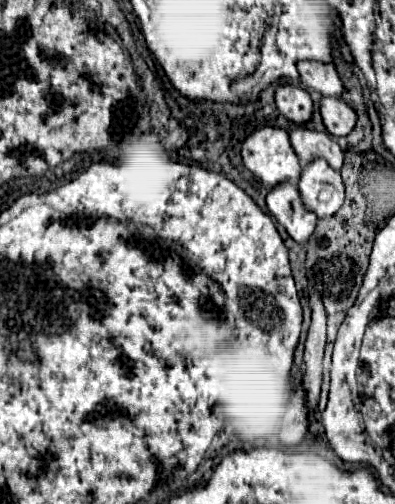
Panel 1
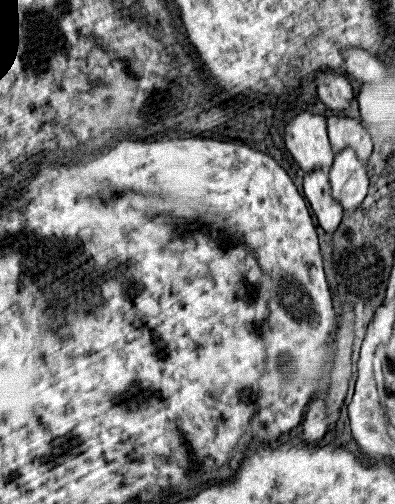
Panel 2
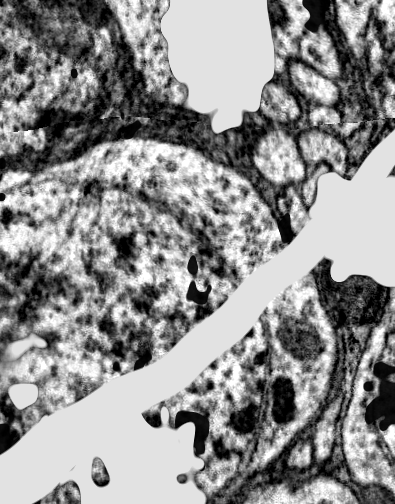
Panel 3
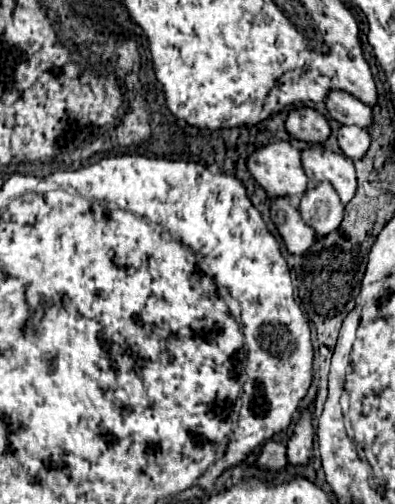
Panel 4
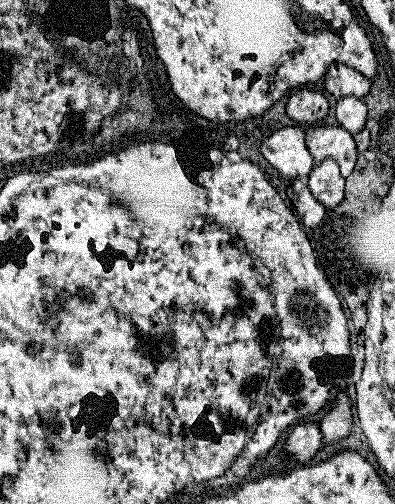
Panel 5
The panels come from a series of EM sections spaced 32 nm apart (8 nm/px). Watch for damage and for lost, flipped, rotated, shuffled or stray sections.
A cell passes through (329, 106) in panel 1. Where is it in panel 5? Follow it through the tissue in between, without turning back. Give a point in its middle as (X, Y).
(352, 114)

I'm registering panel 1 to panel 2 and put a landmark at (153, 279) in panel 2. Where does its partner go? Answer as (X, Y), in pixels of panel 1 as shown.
(123, 300)

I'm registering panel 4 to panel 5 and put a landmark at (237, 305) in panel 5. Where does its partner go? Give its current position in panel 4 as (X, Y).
(203, 331)

